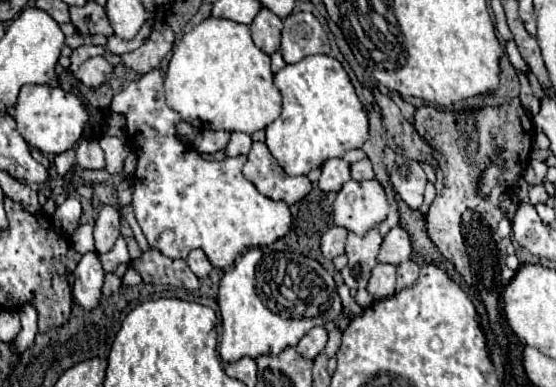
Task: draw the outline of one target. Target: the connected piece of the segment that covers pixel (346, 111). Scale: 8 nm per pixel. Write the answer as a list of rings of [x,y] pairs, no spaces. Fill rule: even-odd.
[[[317,54],[285,66],[275,74],[275,86],[283,98],[283,112],[265,128],[267,148],[287,176],[309,174],[325,160],[343,156],[345,150],[359,148],[367,140],[367,114],[347,72],[335,58]]]

